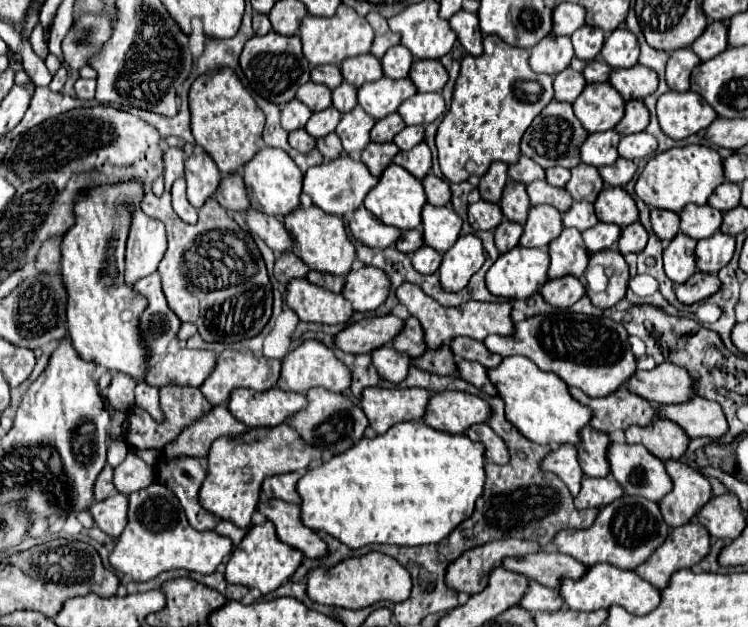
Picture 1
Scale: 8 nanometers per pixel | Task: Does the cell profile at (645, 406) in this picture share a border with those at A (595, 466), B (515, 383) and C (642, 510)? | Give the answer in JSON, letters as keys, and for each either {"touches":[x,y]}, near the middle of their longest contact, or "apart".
{"A":{"touches":[598,430]},"B":{"touches":[582,404]},"C":"apart"}

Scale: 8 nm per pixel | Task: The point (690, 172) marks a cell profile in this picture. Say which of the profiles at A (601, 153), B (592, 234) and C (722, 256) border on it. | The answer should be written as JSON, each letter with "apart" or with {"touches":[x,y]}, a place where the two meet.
{"A":"apart","B":"apart","C":"apart"}

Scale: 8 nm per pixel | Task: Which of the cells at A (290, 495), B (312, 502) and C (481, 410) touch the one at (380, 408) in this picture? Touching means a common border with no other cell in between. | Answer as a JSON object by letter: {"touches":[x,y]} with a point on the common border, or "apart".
{"A":"apart","B":{"touches":[399,422]},"C":{"touches":[426,406]}}

